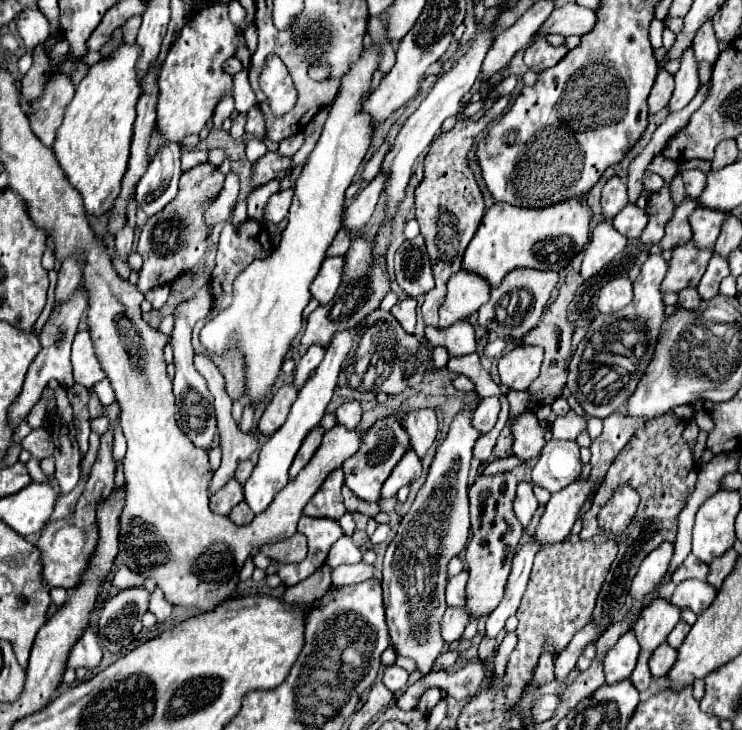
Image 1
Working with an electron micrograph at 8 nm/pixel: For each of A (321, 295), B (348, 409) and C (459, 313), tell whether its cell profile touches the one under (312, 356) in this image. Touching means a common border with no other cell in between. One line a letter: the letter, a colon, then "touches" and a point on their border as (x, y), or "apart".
A: apart
B: apart
C: apart

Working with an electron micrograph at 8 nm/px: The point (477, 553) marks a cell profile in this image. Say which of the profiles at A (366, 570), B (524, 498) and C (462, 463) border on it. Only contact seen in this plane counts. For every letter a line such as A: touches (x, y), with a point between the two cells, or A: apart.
A: apart
B: touches (513, 508)
C: touches (469, 520)

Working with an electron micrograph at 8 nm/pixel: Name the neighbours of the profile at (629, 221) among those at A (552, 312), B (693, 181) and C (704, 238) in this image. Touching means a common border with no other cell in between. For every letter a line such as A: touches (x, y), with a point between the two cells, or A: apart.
A: apart
B: apart
C: apart

